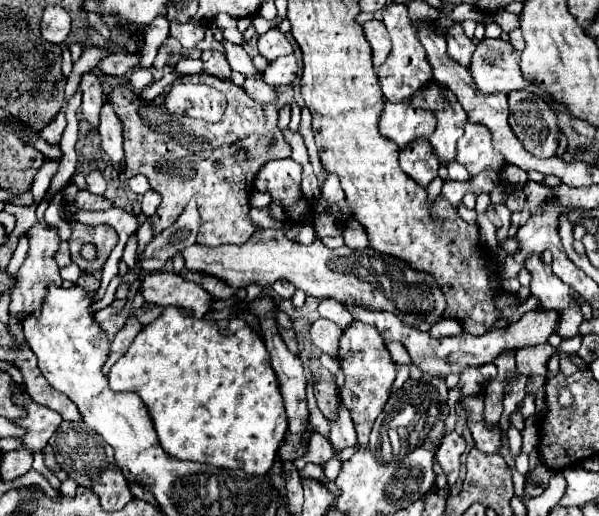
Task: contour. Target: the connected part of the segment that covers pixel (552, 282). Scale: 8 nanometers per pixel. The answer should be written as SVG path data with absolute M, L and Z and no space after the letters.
M533 255L527 261L527 269L533 275L531 293L541 301L545 309L553 309L559 315L557 335L563 339L573 339L579 335L579 325L583 321L579 303L573 297L573 289L567 283L561 283L557 275L553 275L551 267L543 265L539 255Z

